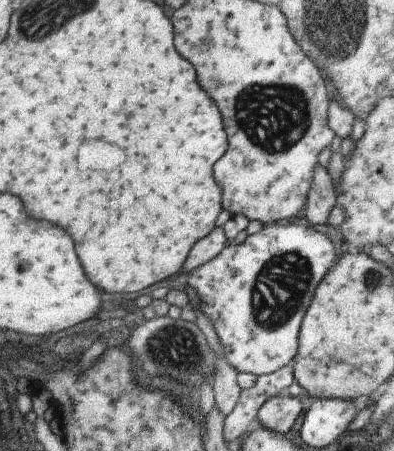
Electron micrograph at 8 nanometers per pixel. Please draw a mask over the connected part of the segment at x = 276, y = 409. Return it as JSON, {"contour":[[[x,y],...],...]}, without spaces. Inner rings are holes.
{"contour":[[[287,392],[280,393],[265,401],[257,413],[257,421],[266,429],[285,434],[294,427],[300,413],[302,413],[300,398],[291,396]]]}

